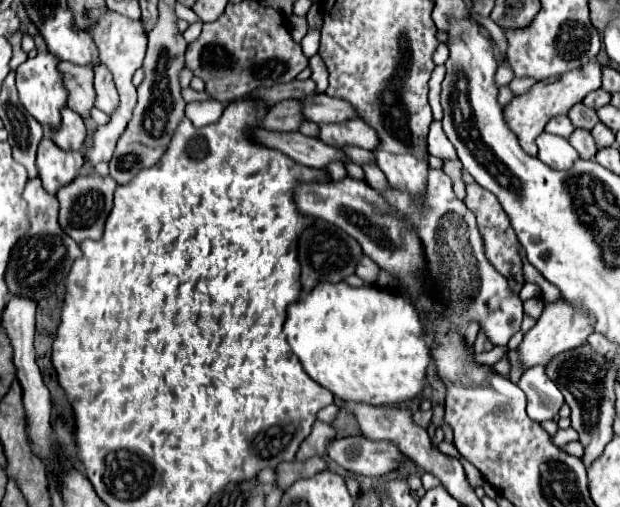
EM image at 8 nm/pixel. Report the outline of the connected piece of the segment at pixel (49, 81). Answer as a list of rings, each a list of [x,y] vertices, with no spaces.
[[[39,51],[35,57],[29,57],[25,63],[17,67],[17,91],[23,107],[43,125],[57,127],[61,123],[61,109],[67,105],[67,89],[63,85],[63,77],[57,69],[59,59],[51,51]]]

